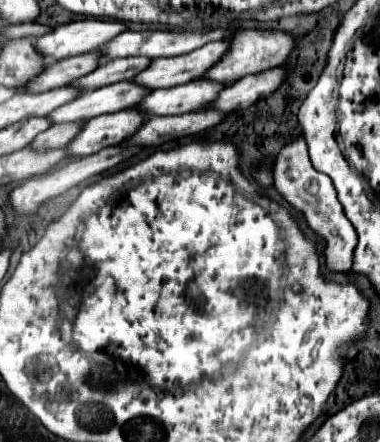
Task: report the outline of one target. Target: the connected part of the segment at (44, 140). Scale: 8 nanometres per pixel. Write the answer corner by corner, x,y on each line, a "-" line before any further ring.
70,121
68,125
54,125
48,131
44,131
40,137
36,137
36,141
30,147
34,149
64,147
68,145
68,141
72,141
72,137
76,137
76,133
80,133
80,125
84,125
84,121

